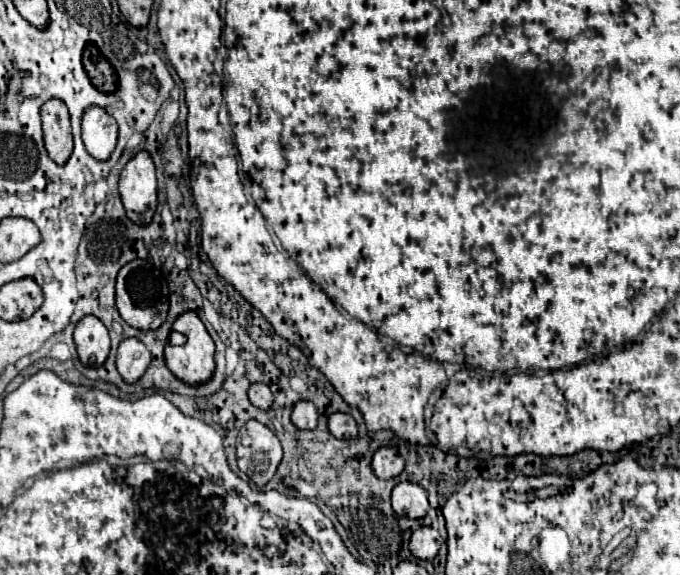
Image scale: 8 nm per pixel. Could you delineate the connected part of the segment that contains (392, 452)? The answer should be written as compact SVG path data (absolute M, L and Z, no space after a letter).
M380 447L372 459L372 471L378 479L394 479L404 469L404 457L392 447Z

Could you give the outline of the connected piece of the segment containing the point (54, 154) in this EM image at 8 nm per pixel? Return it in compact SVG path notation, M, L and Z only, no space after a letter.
M50 99L44 103L42 129L44 129L44 143L50 159L56 165L64 165L72 155L70 115L64 103L58 103L58 99Z

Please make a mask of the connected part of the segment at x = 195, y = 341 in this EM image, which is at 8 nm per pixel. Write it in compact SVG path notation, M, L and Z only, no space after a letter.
M192 311L182 313L172 331L182 333L188 341L182 347L166 345L164 357L166 367L184 383L198 385L212 379L216 363L214 363L214 341L208 335L204 323Z

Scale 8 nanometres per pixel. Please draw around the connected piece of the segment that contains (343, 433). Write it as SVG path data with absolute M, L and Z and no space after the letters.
M334 413L328 419L328 429L336 439L356 439L356 421L352 415L346 413Z

